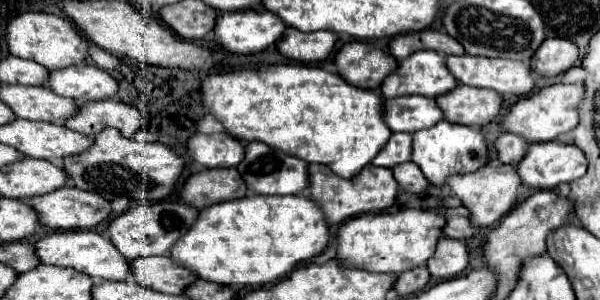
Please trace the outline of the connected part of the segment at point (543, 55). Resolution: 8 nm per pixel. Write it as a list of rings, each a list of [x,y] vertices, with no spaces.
[[[548,37],[530,59],[530,69],[542,77],[554,77],[570,69],[580,59],[578,47],[560,37]]]

